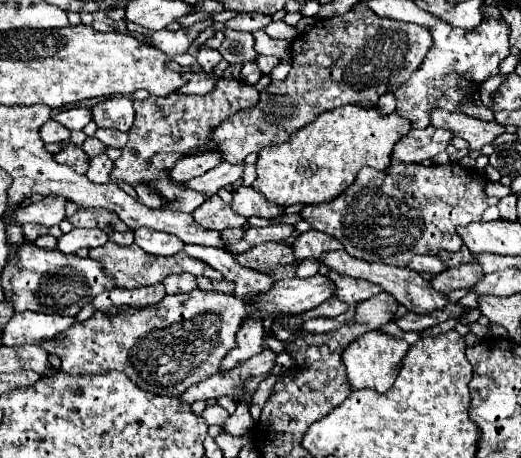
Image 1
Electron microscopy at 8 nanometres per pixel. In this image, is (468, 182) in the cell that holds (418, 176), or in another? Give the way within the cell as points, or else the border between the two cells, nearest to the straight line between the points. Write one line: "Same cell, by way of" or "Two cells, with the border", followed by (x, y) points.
Same cell, by way of (430, 174)

